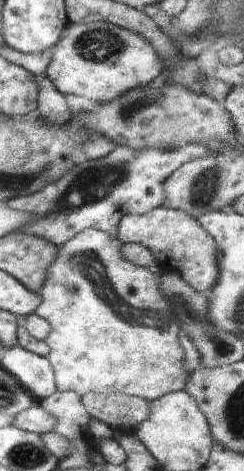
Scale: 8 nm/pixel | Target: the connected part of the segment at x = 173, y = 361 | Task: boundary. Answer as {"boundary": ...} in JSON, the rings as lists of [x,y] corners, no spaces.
{"boundary":[[[88,228],[58,246],[58,256],[40,288],[41,302],[34,313],[50,324],[45,342],[58,391],[77,392],[80,397],[90,392],[102,396],[122,393],[153,402],[165,394],[184,391],[190,374],[184,372],[182,364],[184,352],[178,342],[180,326],[170,302],[158,290],[160,275],[128,262],[120,252],[122,244],[118,237],[110,238],[110,234],[102,230]]]}

